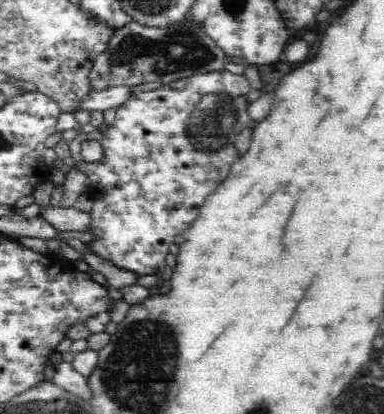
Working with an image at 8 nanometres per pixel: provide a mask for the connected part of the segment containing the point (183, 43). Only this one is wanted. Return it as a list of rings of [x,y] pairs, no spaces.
[[[187,18],[181,26],[147,29],[130,21],[119,27],[109,48],[95,58],[95,66],[90,74],[93,91],[109,86],[136,86],[145,82],[161,81],[164,85],[196,74],[224,70],[227,55],[203,33],[201,27],[188,24]]]

